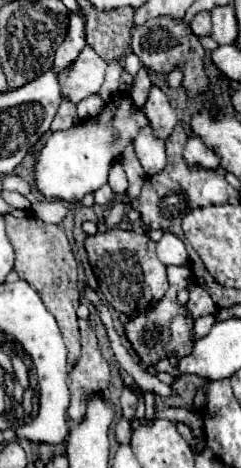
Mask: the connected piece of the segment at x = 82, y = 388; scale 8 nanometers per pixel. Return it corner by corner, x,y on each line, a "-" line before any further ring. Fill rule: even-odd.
79,319
79,329
81,329
81,359
75,363
67,379
71,391
71,405
67,409
67,415
77,423
85,417
87,397
105,391
109,383
109,365
101,355
95,329
87,319

